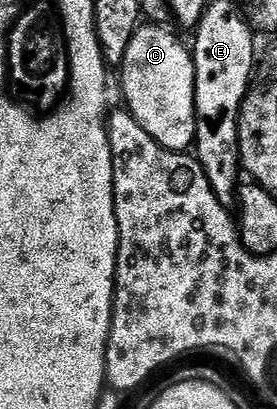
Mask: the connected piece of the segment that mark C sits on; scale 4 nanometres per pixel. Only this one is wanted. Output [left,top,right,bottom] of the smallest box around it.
[118,23,196,152]

